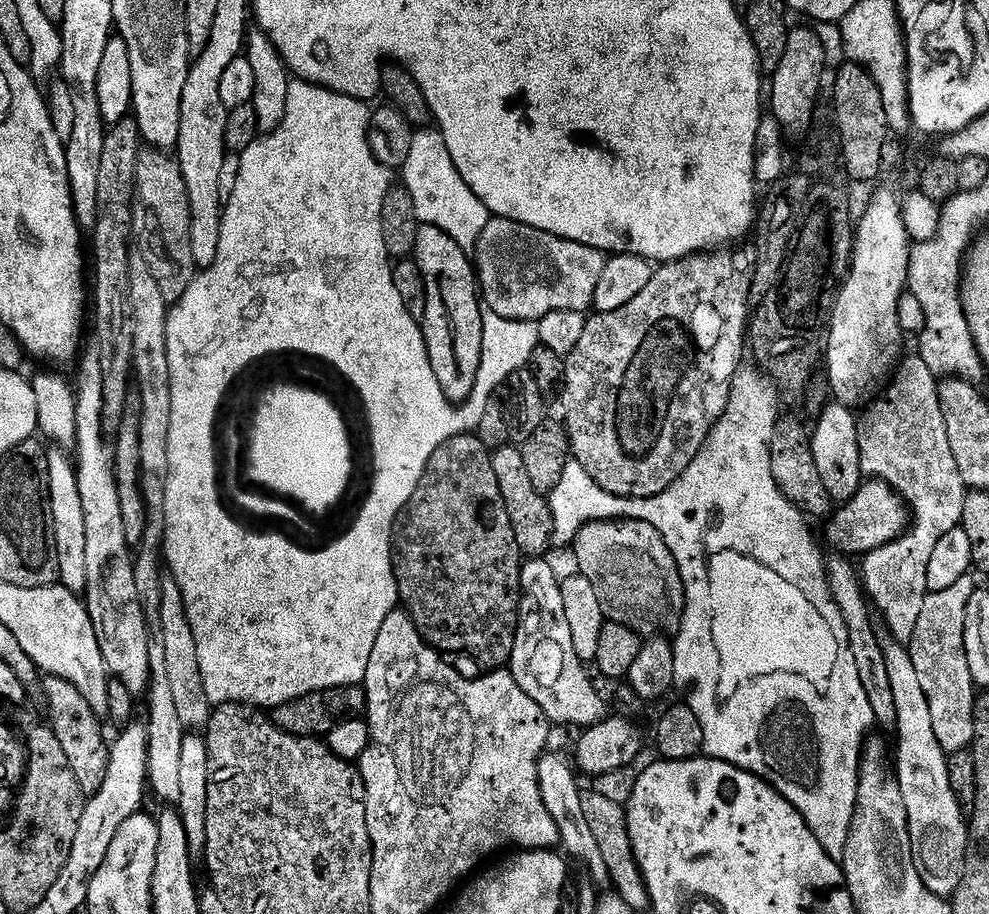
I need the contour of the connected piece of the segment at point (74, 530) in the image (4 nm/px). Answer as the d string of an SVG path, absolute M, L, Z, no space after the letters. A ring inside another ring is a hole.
M52 450L48 453L50 470L50 510L54 526L54 542L60 555L59 583L77 594L88 587L86 572L86 517L82 510L82 494L78 494L78 478L74 460L67 451Z

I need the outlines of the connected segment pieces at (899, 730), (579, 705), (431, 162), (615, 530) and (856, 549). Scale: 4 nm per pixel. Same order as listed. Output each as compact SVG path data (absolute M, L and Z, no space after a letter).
M891 638L881 639L880 645L882 654L886 654L890 690L894 693L894 775L902 790L902 802L906 802L914 862L928 890L936 896L952 898L962 882L966 866L970 824L966 813L960 809L958 798L954 798L948 769L949 753L938 746L930 702L926 702L926 693L922 690L922 681L918 679L911 651Z
M528 558L520 570L520 621L510 661L514 682L542 706L553 725L573 724L576 730L591 728L605 719L604 700L588 677L585 661L578 658L562 607L561 577L544 558Z
M424 126L413 135L402 175L402 186L410 198L414 198L414 214L421 224L429 224L442 230L442 234L450 234L450 238L454 238L464 252L471 253L478 238L482 238L482 230L486 230L490 213L478 194L474 194L474 190L462 182L462 174L458 174L458 166L454 166L454 158L450 158L446 138L439 128Z
M599 520L576 535L575 548L579 575L590 578L590 586L598 590L598 602L602 602L604 615L611 623L633 628L641 638L680 631L680 619L684 616L682 574L678 562L674 562L674 554L670 554L670 546L666 546L662 534L658 534L650 522Z
M869 479L861 483L853 500L833 511L827 524L828 529L825 530L824 536L832 550L852 558L860 558L903 536L910 527L910 509L889 484Z

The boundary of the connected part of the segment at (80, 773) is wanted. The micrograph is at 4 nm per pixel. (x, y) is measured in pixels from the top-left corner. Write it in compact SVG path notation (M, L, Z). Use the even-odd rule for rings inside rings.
M45 675L43 680L44 692L48 695L48 714L52 718L50 726L58 742L62 742L62 750L70 761L70 770L74 770L74 778L78 778L78 786L82 786L85 797L93 796L108 776L112 757L109 737L104 737L104 728L100 725L102 718L70 682L50 675Z

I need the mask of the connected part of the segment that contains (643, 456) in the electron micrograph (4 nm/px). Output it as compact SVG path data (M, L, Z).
M736 246L731 250L713 250L703 254L689 256L686 260L679 262L664 262L653 271L650 282L646 282L646 290L642 290L642 294L638 294L638 298L634 298L634 302L626 302L626 306L622 306L613 312L601 312L599 314L589 315L586 319L586 330L582 330L582 338L578 341L578 346L574 346L574 350L564 361L564 377L562 385L562 395L564 394L564 417L563 423L568 430L568 442L570 445L571 455L586 470L586 474L590 474L590 478L594 478L594 482L598 486L602 486L602 490L606 490L615 496L622 498L650 498L657 496L667 490L668 487L677 480L686 470L686 466L690 466L690 462L694 462L694 458L704 449L704 443L708 440L715 424L724 417L724 411L728 408L730 402L730 394L732 393L732 383L737 372L741 371L742 365L745 363L744 352L746 356L746 337L750 332L750 301L752 299L752 280L756 277L756 250L755 247L740 248L744 246Z

